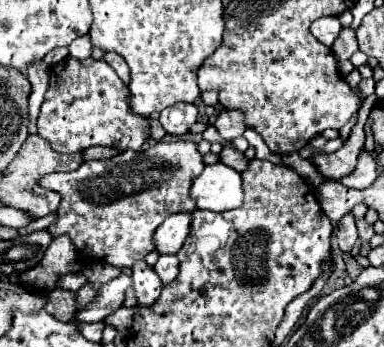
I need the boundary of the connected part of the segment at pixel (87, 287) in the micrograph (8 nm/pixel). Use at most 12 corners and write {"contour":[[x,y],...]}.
{"contour":[[91,283],[79,287],[73,295],[77,309],[95,301],[97,289]]}

